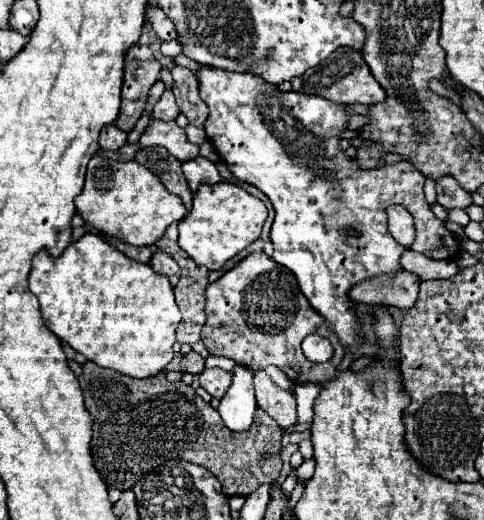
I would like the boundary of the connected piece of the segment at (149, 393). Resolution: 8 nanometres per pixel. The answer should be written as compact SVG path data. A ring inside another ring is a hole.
M91 361L81 369L79 383L85 395L85 407L93 417L93 465L109 489L133 489L145 473L169 459L185 459L207 467L219 477L227 497L249 495L263 483L271 485L279 477L281 429L265 411L259 409L255 413L255 423L249 431L233 433L223 425L219 413L183 381L171 383L163 373L135 379ZM263 455L269 455L269 459L263 461Z

